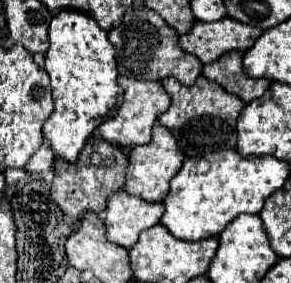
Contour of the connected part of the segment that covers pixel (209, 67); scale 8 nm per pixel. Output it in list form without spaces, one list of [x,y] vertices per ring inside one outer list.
[[[237,50],[227,52],[223,54],[223,58],[217,58],[215,62],[205,64],[201,74],[213,82],[219,82],[219,86],[223,86],[227,92],[239,96],[245,104],[249,104],[251,100],[259,98],[269,88],[271,82],[265,78],[261,80],[249,78],[243,72],[241,58],[243,58],[243,52],[237,52]]]

